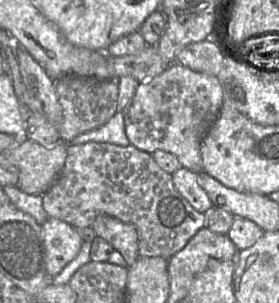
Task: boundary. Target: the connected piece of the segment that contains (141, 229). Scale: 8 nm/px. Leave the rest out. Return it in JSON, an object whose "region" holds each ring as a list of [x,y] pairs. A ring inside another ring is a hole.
{"region":[[[100,142],[70,143],[66,150],[67,157],[58,178],[43,195],[43,208],[49,217],[75,228],[85,228],[91,227],[98,214],[108,214],[135,226],[140,257],[158,256],[166,260],[182,250],[200,229],[206,227],[206,214],[194,209],[177,191],[172,175],[160,168],[151,154],[131,144],[119,146]]]}

